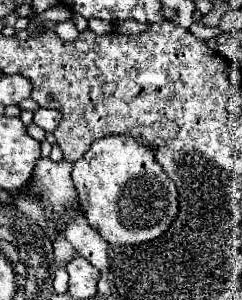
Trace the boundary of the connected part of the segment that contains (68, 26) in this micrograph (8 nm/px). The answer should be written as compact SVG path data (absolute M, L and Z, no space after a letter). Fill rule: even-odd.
M63 20L63 22L57 22L53 28L47 28L47 26L39 26L37 28L39 32L47 32L47 30L55 30L55 34L59 36L59 38L63 38L63 40L75 40L77 36L79 36L79 30L75 28L75 24L73 24L73 20Z

